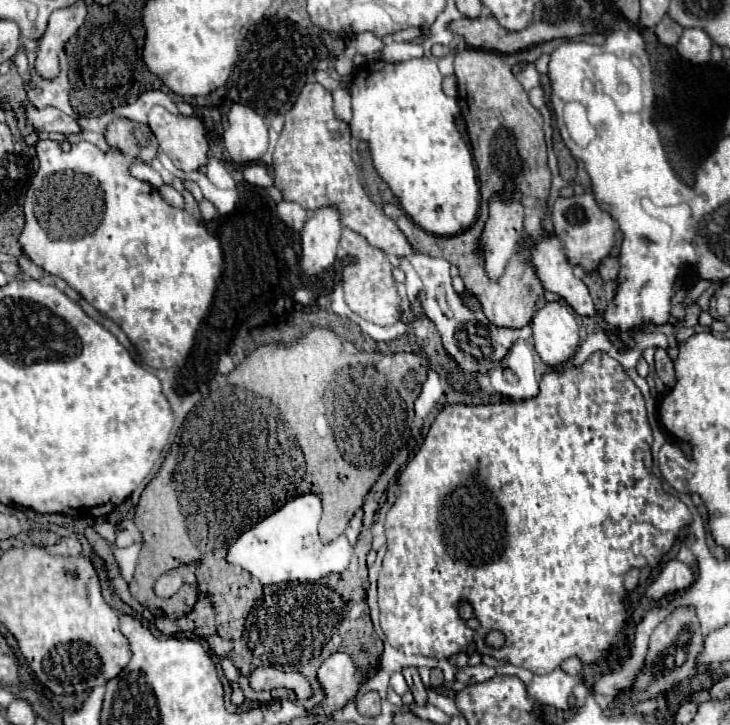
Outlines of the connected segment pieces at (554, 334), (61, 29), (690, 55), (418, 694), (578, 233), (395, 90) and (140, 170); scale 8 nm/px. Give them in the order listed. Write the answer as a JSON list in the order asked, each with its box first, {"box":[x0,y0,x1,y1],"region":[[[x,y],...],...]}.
[{"box":[534,302,580,366],"region":[[[550,302],[534,314],[534,346],[546,366],[562,366],[580,344],[574,312],[560,302]]]},{"box":[34,2,86,80],"region":[[[76,2],[68,8],[60,8],[50,16],[48,30],[40,38],[40,48],[34,64],[34,72],[44,78],[52,80],[60,72],[58,56],[64,52],[64,44],[78,32],[86,18],[86,4]]]},{"box":[676,28,712,64],"region":[[[686,28],[676,50],[678,54],[692,64],[706,64],[710,60],[712,40],[702,28]]]},{"box":[402,668,426,706],"region":[[[406,668],[402,674],[404,674],[406,682],[408,682],[410,692],[414,694],[414,702],[420,704],[420,706],[426,704],[426,688],[424,688],[424,684],[422,684],[422,680],[420,680],[418,670],[416,670],[416,668]]]},{"box":[552,194,616,272],"region":[[[574,194],[570,198],[558,196],[554,206],[552,206],[552,222],[554,222],[554,232],[558,238],[564,240],[566,256],[570,264],[580,264],[586,272],[594,272],[600,264],[602,258],[610,254],[610,250],[616,244],[616,228],[614,220],[608,212],[604,212],[592,194]]]},{"box":[350,56,480,236],"region":[[[423,56],[400,64],[366,64],[362,68],[362,74],[356,74],[350,92],[354,110],[354,118],[350,120],[352,136],[370,144],[374,168],[396,194],[404,212],[422,230],[428,230],[436,236],[452,236],[468,230],[478,214],[480,190],[470,148],[456,128],[454,114],[460,112],[458,102],[456,98],[450,98],[442,92],[442,74],[436,62]]]},{"box":[128,162,164,188],"region":[[[130,162],[128,170],[130,170],[130,174],[132,174],[134,178],[140,178],[140,180],[152,184],[154,188],[160,188],[160,186],[164,184],[162,178],[160,178],[160,174],[158,174],[156,170],[152,170],[148,164],[142,164],[142,162]]]}]

